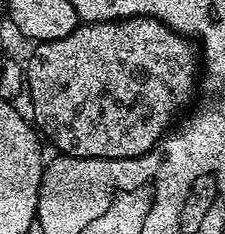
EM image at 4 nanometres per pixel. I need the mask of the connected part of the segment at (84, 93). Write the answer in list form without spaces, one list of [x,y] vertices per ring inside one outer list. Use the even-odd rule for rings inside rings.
[[[127,16],[121,20],[104,20],[100,24],[82,22],[79,23],[76,30],[72,30],[72,34],[68,34],[68,38],[44,40],[35,43],[33,48],[34,53],[31,54],[30,61],[25,61],[24,64],[25,91],[28,96],[30,94],[30,104],[34,107],[32,120],[37,131],[47,141],[50,139],[58,147],[57,151],[64,156],[119,160],[120,158],[136,158],[143,156],[145,152],[151,152],[157,146],[158,141],[171,131],[172,125],[170,123],[173,122],[174,115],[177,114],[178,108],[184,107],[189,102],[190,95],[194,92],[194,83],[198,80],[198,72],[200,76],[200,56],[195,45],[183,33],[174,32],[167,24],[152,16]]]

